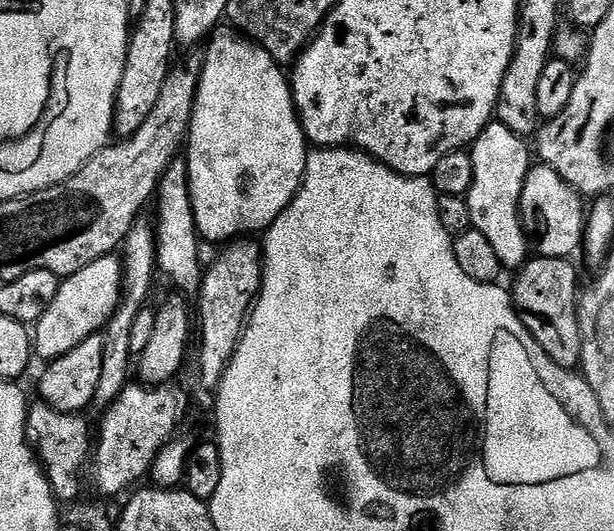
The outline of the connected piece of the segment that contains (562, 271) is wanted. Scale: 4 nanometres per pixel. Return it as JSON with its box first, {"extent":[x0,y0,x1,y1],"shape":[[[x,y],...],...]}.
{"extent":[512,257,582,368],"shape":[[[531,257],[517,272],[518,280],[512,286],[514,309],[520,321],[536,337],[540,349],[556,365],[577,368],[582,362],[580,321],[578,320],[578,271],[570,259],[552,257]]]}

